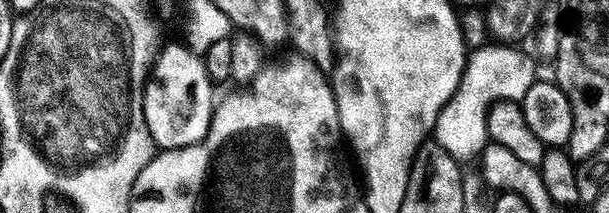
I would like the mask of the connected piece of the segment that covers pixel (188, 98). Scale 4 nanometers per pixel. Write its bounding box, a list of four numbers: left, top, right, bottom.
[145,42,214,149]

